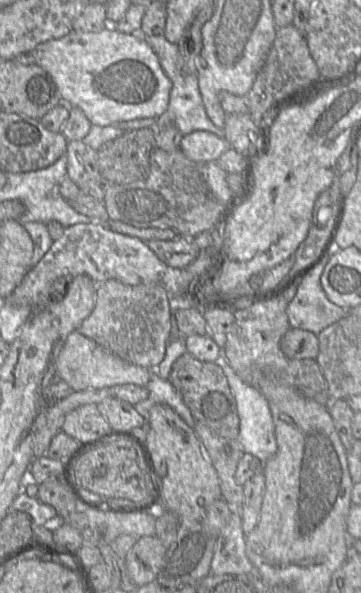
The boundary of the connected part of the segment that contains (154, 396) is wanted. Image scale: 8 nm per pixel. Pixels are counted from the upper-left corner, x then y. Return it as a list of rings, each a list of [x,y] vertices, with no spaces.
[[[150,370],[150,378],[145,387],[149,391],[148,398],[133,405],[135,410],[143,417],[144,423],[149,423],[149,412],[152,406],[167,404],[189,427],[194,428],[196,421],[169,379],[164,380]]]

